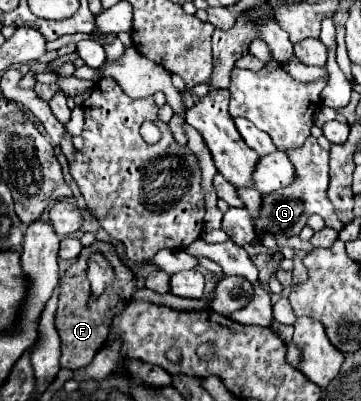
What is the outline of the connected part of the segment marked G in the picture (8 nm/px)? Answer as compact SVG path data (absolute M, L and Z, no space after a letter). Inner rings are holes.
M309 136L303 144L303 148L291 150L287 152L289 160L295 166L295 172L299 176L299 180L293 186L281 188L281 192L273 192L271 196L263 198L263 206L259 210L259 218L255 220L255 228L263 230L263 232L271 232L277 238L289 238L289 236L297 236L301 232L301 228L305 226L307 218L311 214L319 214L325 224L337 232L341 232L345 228L345 224L337 218L333 204L327 198L327 189L329 186L329 151L323 150L317 144L317 138Z

